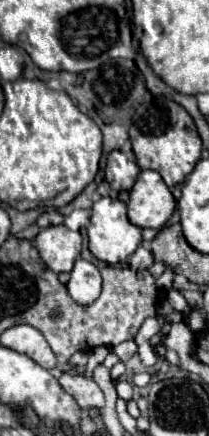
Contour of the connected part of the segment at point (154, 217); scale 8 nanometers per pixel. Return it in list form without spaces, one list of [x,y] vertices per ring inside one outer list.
[[[141,171],[127,205],[127,217],[133,225],[161,229],[175,209],[175,199],[157,171]]]

